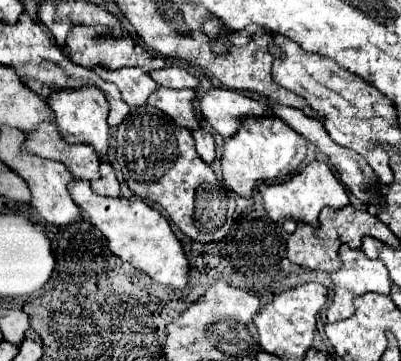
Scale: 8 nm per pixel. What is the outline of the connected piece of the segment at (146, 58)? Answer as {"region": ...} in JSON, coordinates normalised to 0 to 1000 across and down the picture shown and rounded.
{"region":[[[180,78],[180,89],[165,105],[165,127],[180,139],[175,166],[195,183],[209,188],[269,188],[269,194],[294,194],[309,183],[339,183],[354,188],[359,199],[389,194],[389,188],[409,188],[414,166],[369,144],[364,133],[354,133],[349,122],[339,122],[339,111],[324,100],[324,89],[309,83],[309,111],[239,111],[239,83],[234,78]]]}

